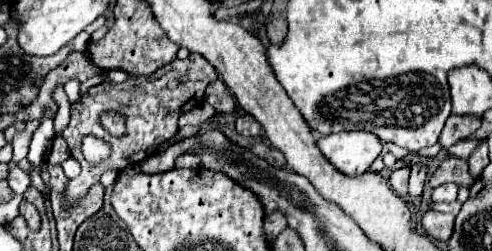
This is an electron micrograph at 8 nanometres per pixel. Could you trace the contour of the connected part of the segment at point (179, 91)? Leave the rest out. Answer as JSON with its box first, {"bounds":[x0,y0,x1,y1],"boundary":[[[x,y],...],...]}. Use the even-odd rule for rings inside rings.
{"bounds":[63,53,217,201],"boundary":[[[191,53],[185,61],[175,59],[149,77],[131,75],[125,83],[119,83],[119,85],[107,81],[103,85],[91,87],[85,95],[81,95],[75,103],[71,103],[71,123],[63,131],[63,139],[67,141],[71,155],[81,163],[81,175],[69,181],[67,191],[65,191],[69,195],[67,199],[69,201],[71,199],[75,201],[77,197],[81,199],[85,195],[85,191],[89,191],[89,187],[95,185],[99,181],[99,177],[109,169],[123,171],[127,165],[139,165],[141,161],[151,157],[163,141],[173,139],[177,135],[177,117],[183,111],[183,107],[191,101],[201,103],[207,85],[213,83],[215,79],[217,79],[215,67],[209,65],[201,55]],[[179,75],[187,75],[189,81],[179,83],[177,81]],[[107,109],[123,113],[123,117],[127,121],[127,135],[125,137],[115,139],[99,125],[99,117]],[[85,135],[95,135],[95,137],[107,141],[111,145],[111,155],[97,165],[91,165],[89,161],[85,161],[85,157],[81,153],[81,141]]]}

